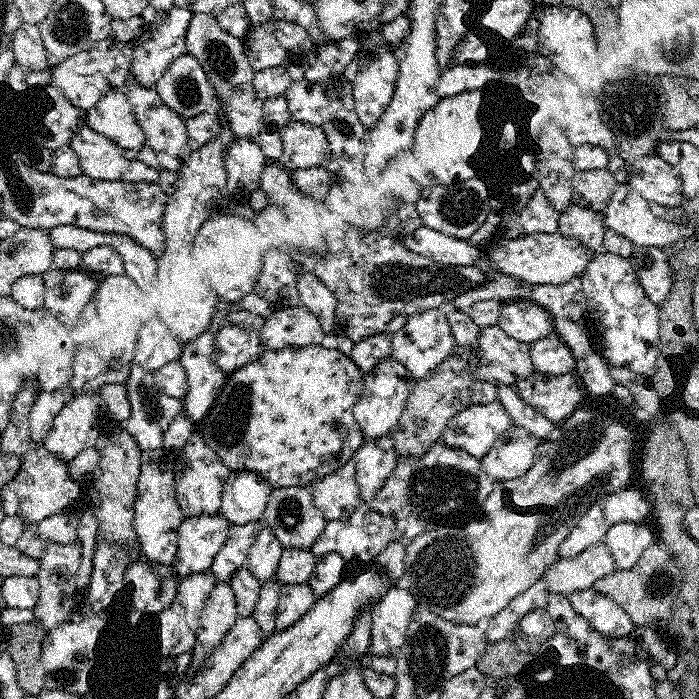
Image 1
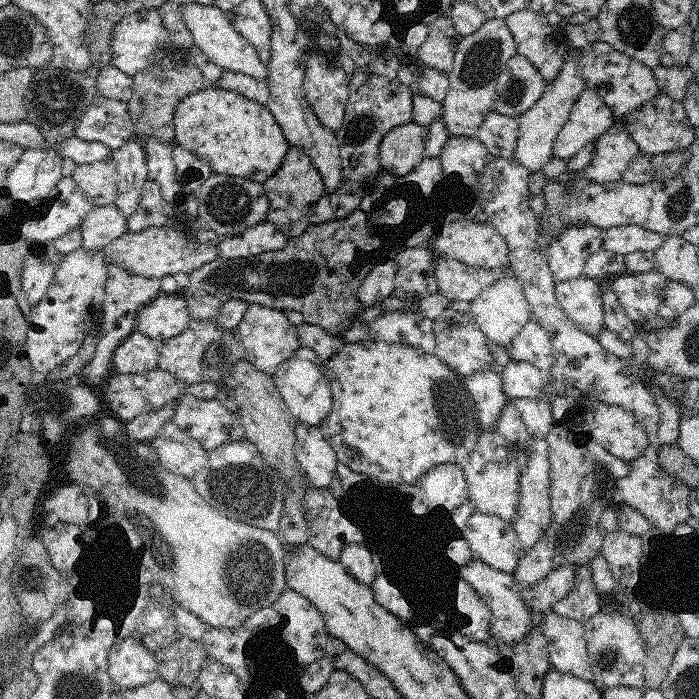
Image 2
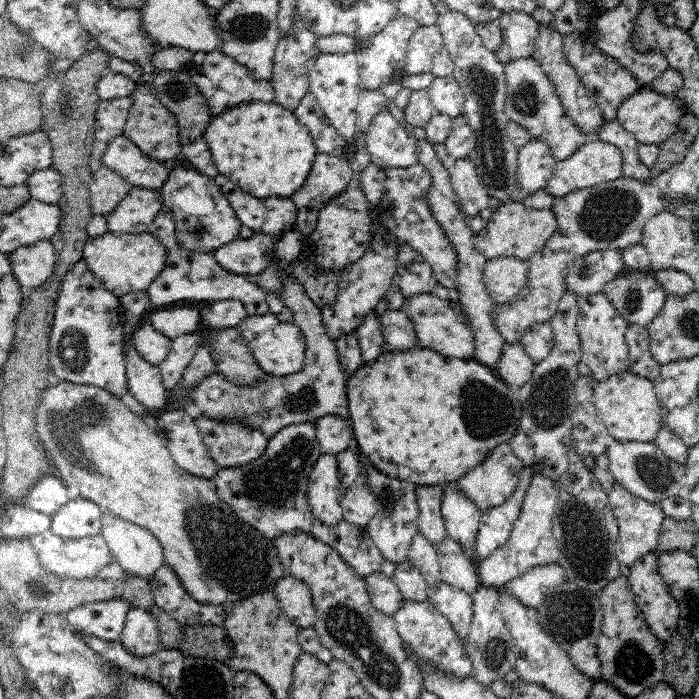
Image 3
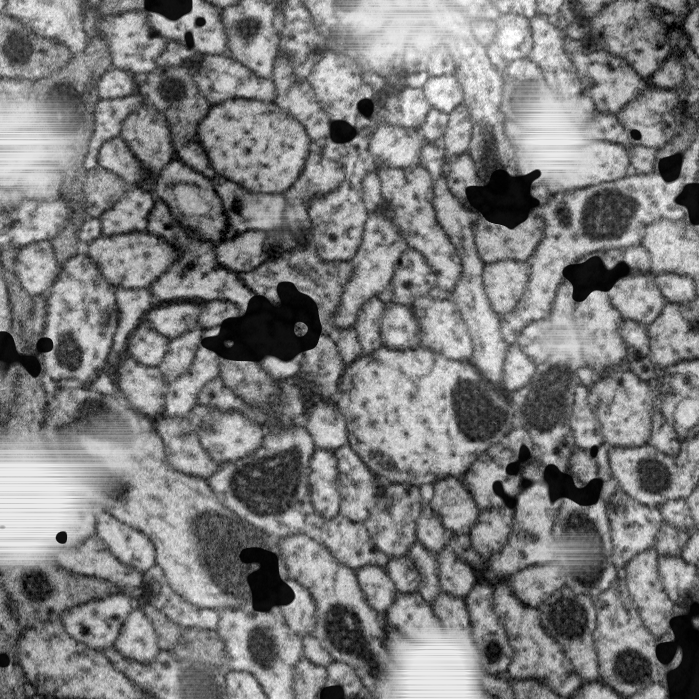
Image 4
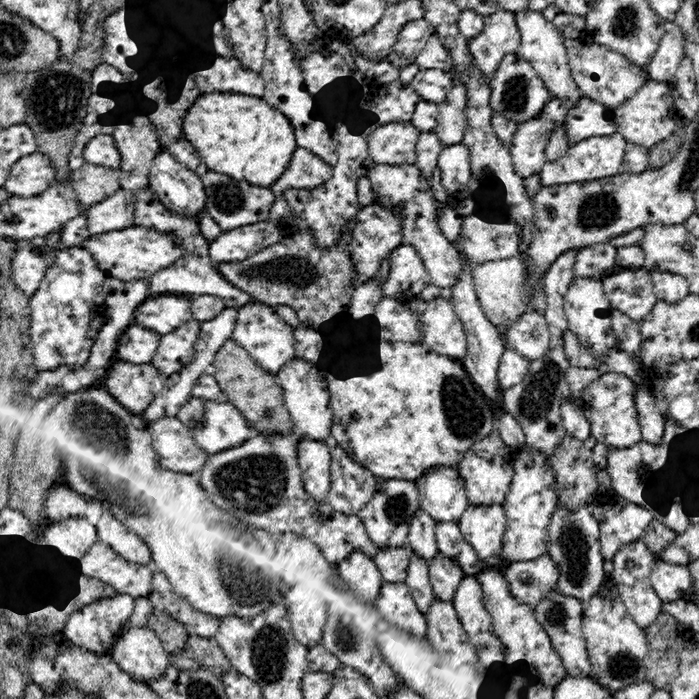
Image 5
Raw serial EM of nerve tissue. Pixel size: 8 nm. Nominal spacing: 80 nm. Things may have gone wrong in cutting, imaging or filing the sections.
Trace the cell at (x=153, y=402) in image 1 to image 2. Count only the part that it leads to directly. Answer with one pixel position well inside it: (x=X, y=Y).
(x=537, y=417)

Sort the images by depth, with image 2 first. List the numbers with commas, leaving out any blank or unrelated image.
2, 1, 5, 4, 3

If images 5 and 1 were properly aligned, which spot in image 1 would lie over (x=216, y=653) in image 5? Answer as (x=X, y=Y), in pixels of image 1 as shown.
(x=482, y=653)

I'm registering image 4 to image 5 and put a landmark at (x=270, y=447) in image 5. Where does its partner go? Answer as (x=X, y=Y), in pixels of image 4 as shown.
(x=277, y=451)

